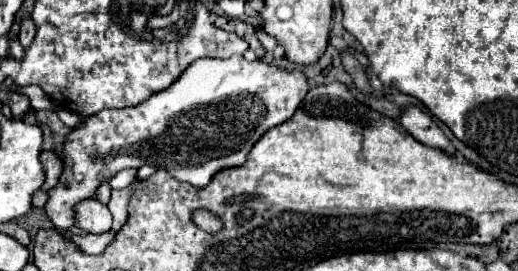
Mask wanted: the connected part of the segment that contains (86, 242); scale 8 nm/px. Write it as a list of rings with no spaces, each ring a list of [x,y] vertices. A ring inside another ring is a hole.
[[[60,232],[68,242],[76,244],[80,248],[80,252],[84,254],[100,254],[104,252],[104,244],[108,246],[110,240],[114,240],[114,234],[108,232],[108,234],[102,234],[102,236],[92,236],[92,234],[86,234],[86,236],[76,236],[76,234],[70,234],[70,232]]]

